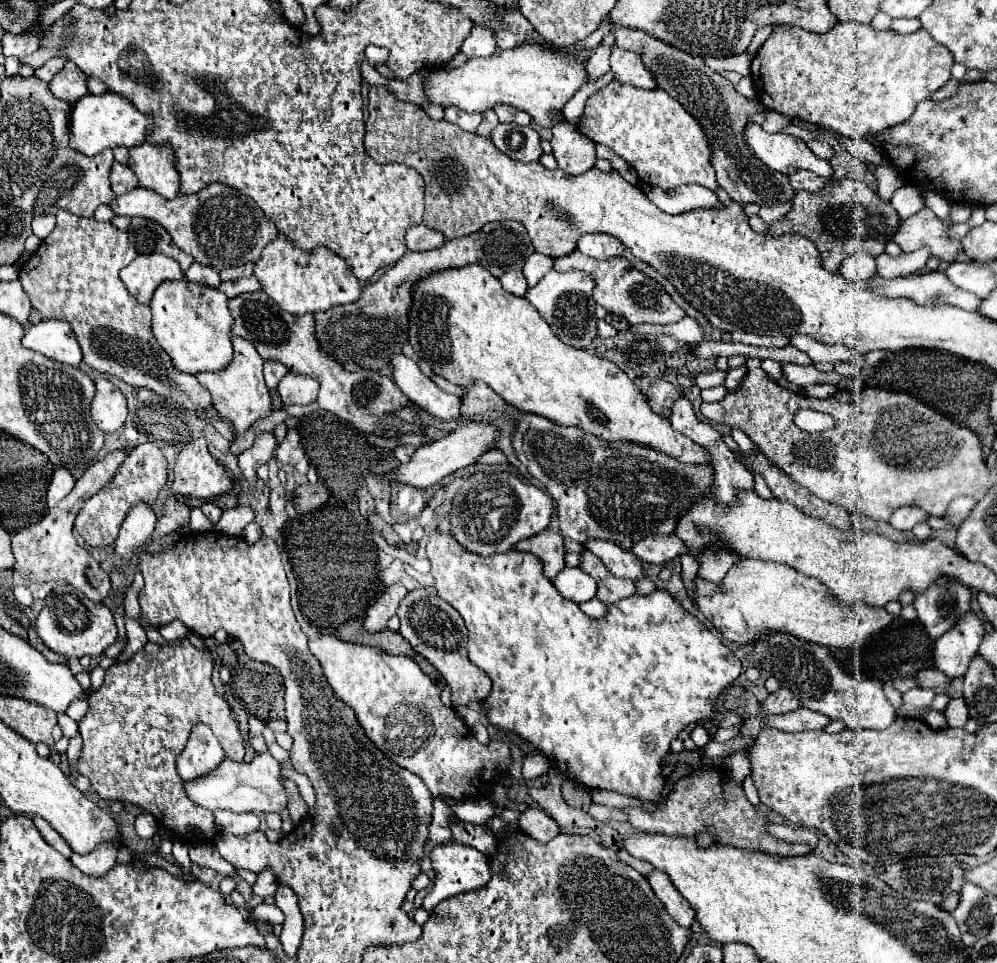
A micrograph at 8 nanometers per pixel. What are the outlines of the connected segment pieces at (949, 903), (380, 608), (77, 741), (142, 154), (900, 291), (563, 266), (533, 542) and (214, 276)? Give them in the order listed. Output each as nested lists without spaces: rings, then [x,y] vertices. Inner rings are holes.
[[[959,890],[959,892],[951,892],[949,896],[945,896],[945,898],[943,898],[943,902],[939,904],[939,908],[951,914],[951,912],[959,906],[959,898],[961,898],[961,890]]]
[[[393,584],[389,586],[381,596],[377,596],[375,604],[367,610],[367,616],[363,620],[365,630],[369,632],[379,632],[387,628],[387,620],[397,612],[401,600],[405,598],[407,588],[401,584]]]
[[[77,734],[75,738],[69,740],[69,748],[67,748],[67,756],[69,756],[69,766],[71,766],[71,776],[77,778],[77,770],[75,770],[75,762],[79,760],[79,754],[81,754],[81,736]]]
[[[143,142],[135,148],[129,148],[129,168],[139,178],[139,184],[151,190],[157,190],[163,198],[173,198],[179,194],[181,178],[175,168],[177,158],[173,150],[165,144],[149,144]]]
[[[925,272],[925,274],[911,274],[911,276],[899,276],[893,280],[873,276],[865,282],[867,286],[879,290],[881,294],[889,296],[907,296],[913,298],[919,304],[953,304],[957,308],[975,312],[981,306],[981,298],[975,294],[969,294],[957,286],[953,286],[945,272]]]
[[[575,250],[555,260],[555,270],[571,270],[571,268],[593,274],[593,278],[597,278],[597,286],[593,290],[595,302],[601,304],[607,312],[627,318],[629,324],[673,324],[685,318],[685,312],[673,302],[673,298],[665,292],[665,288],[653,278],[649,278],[647,274],[633,268],[623,256],[593,260],[589,256],[583,256],[579,250]]]
[[[543,530],[533,538],[521,540],[515,548],[519,548],[521,552],[535,554],[545,564],[543,572],[551,580],[565,568],[565,546],[563,546],[563,536],[559,532]]]
[[[193,262],[193,266],[185,272],[185,276],[189,280],[197,280],[197,282],[205,282],[207,286],[219,286],[221,284],[221,278],[219,278],[219,272],[213,270],[211,266],[201,266],[197,262]]]

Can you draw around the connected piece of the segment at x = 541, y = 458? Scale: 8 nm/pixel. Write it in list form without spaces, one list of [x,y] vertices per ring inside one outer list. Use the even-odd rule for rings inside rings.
[[[521,414],[517,416],[519,418],[519,428],[515,430],[515,436],[513,436],[513,448],[517,452],[517,458],[527,466],[527,470],[545,486],[545,490],[553,496],[553,500],[557,502],[557,518],[559,518],[559,528],[561,528],[561,534],[579,542],[579,544],[585,544],[587,540],[611,540],[615,542],[617,546],[621,546],[621,550],[631,550],[635,542],[647,538],[647,536],[653,536],[653,534],[673,534],[675,528],[677,528],[677,522],[681,516],[687,514],[687,510],[699,500],[699,498],[709,498],[709,490],[713,488],[713,466],[709,464],[685,464],[685,462],[679,462],[677,458],[671,458],[669,454],[665,452],[659,452],[659,450],[651,450],[647,446],[639,446],[639,444],[633,444],[633,442],[605,442],[581,428],[575,428],[575,426],[561,426],[561,424],[555,424],[551,422],[549,418],[543,418],[543,416],[537,416],[537,414]]]

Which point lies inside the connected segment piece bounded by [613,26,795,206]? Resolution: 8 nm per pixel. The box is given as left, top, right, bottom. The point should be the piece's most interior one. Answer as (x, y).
(723, 112)

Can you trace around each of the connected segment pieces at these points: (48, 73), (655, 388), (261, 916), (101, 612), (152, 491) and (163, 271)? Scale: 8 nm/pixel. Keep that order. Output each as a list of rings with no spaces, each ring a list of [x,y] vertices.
[[[51,58],[51,60],[45,62],[41,68],[35,70],[35,76],[41,78],[41,80],[45,80],[45,82],[51,82],[53,76],[65,66],[65,62],[67,62],[65,58]]]
[[[657,378],[657,380],[653,380],[653,384],[645,396],[647,396],[653,412],[657,412],[661,418],[669,418],[673,404],[683,396],[683,392],[679,392],[671,382]]]
[[[259,904],[253,908],[253,916],[249,918],[251,922],[259,922],[259,920],[269,920],[271,924],[282,924],[285,917],[283,912],[275,906],[275,904]]]
[[[59,584],[45,598],[45,608],[37,618],[37,634],[57,654],[63,654],[67,658],[95,658],[101,656],[103,650],[115,642],[117,628],[111,610],[103,602],[97,604],[81,594],[77,588],[69,584]]]
[[[139,444],[137,448],[133,448],[129,452],[129,456],[125,458],[125,462],[117,468],[113,480],[107,482],[95,496],[91,496],[85,502],[83,510],[79,512],[79,516],[75,520],[75,528],[83,536],[83,540],[89,546],[113,544],[117,534],[119,534],[119,526],[121,526],[123,518],[127,516],[129,508],[141,500],[147,504],[153,504],[153,500],[157,498],[157,492],[161,490],[161,486],[167,480],[165,468],[167,468],[167,462],[163,458],[163,452],[157,446]]]
[[[139,254],[129,266],[123,268],[125,288],[129,288],[139,303],[146,305],[161,282],[177,278],[183,278],[179,262],[165,254]]]

